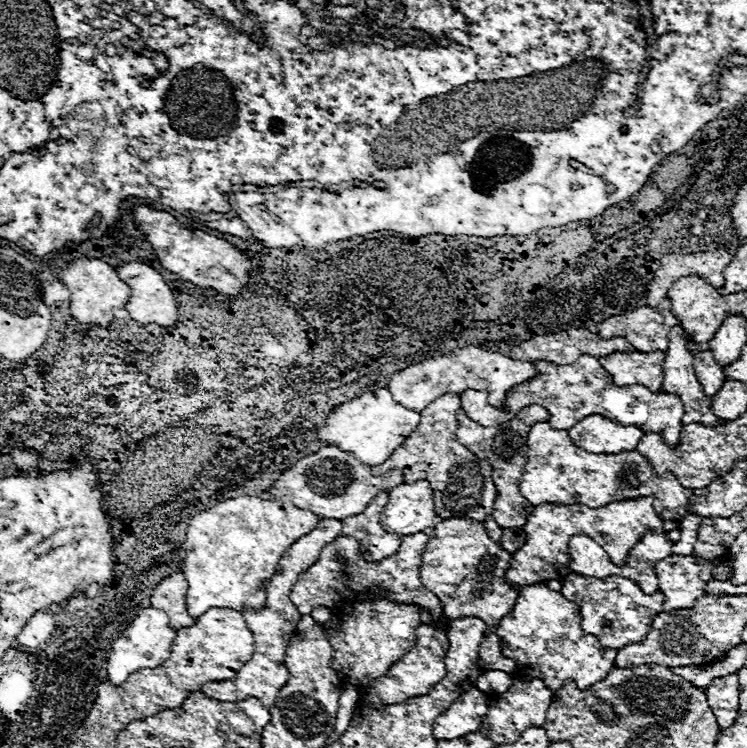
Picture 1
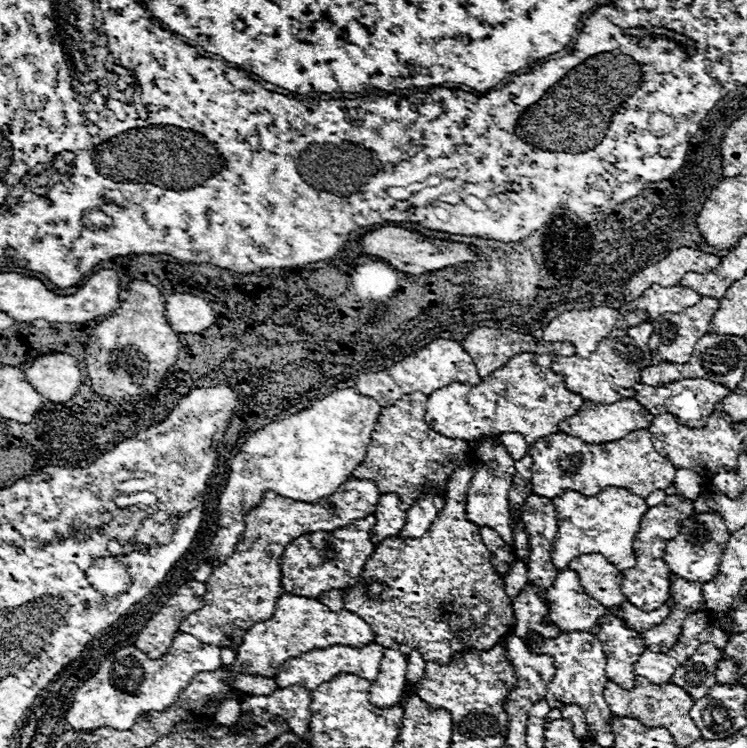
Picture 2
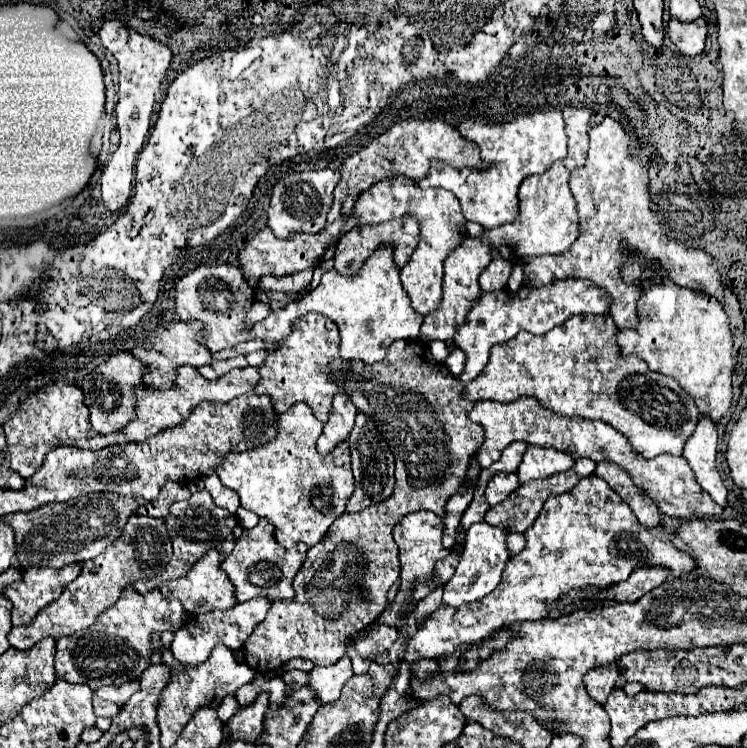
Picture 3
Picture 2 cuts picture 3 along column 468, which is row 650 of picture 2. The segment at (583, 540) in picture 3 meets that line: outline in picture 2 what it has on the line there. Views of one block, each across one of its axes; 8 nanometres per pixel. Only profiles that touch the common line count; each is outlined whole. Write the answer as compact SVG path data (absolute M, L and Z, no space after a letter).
M612 614L598 618L590 632L596 634L600 644L604 646L606 676L620 688L630 690L636 684L634 664L638 656L646 650L644 640L628 630L622 620Z

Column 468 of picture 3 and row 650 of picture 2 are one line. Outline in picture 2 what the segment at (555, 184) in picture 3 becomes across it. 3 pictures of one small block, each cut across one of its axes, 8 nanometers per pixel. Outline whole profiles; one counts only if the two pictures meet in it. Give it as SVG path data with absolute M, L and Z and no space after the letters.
M284 594L276 602L276 610L268 622L258 622L244 634L242 644L236 652L234 674L250 674L250 676L266 676L274 678L282 662L288 658L300 656L314 648L324 648L332 644L344 646L366 646L374 642L372 628L348 610L332 612L328 606L320 604L314 598L302 598L294 594Z

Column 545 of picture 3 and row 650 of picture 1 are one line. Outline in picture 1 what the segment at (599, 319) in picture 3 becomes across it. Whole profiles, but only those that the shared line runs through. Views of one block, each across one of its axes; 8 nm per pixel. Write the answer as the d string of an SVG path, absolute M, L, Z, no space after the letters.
M354 602L336 608L328 622L322 624L332 642L332 668L352 680L354 686L368 686L372 680L386 674L386 670L404 656L416 642L416 628L420 626L418 606L390 604L390 602Z

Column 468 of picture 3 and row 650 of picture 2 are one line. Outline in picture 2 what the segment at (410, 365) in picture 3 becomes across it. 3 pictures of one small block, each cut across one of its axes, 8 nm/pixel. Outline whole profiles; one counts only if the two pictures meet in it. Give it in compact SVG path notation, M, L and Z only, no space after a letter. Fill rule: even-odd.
M472 466L456 470L448 480L446 504L430 530L420 538L386 538L380 542L358 584L346 590L346 608L372 626L376 644L390 646L396 642L404 656L420 648L426 662L448 664L452 654L470 648L490 650L512 632L512 598L504 594L504 582L492 566L492 552L480 538L480 526L466 520L466 488L472 474ZM372 578L388 582L388 586L406 584L408 591L394 588L396 598L390 604L372 602L362 590Z

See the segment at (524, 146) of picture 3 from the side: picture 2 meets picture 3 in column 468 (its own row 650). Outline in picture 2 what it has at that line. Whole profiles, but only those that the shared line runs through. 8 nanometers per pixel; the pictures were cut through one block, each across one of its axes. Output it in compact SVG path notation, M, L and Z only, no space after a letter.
M178 632L170 650L162 658L148 658L136 646L120 648L102 660L98 672L84 682L74 694L74 702L66 712L66 722L78 730L96 730L96 728L114 728L128 730L138 714L150 710L166 710L178 698L178 692L184 690L190 680L200 672L214 672L222 666L220 648L200 642L192 634Z

